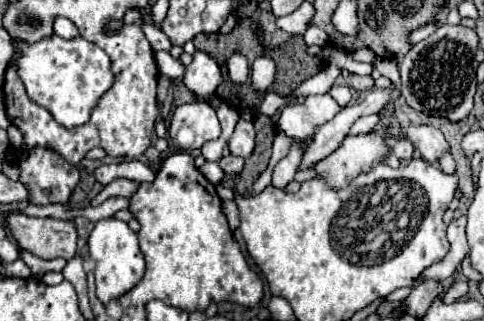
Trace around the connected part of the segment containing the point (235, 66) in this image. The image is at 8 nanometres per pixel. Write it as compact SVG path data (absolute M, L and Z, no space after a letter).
M232 53L228 57L228 77L230 81L234 83L244 83L248 79L248 73L250 73L250 67L248 67L248 59L242 55L242 53Z

